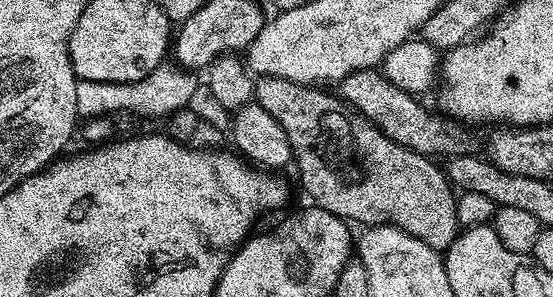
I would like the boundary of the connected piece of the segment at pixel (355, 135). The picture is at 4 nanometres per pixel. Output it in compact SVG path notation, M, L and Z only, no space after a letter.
M267 75L261 76L254 85L254 99L261 107L268 109L268 113L272 113L272 117L276 117L280 125L284 125L284 133L288 133L288 141L294 154L293 162L296 167L298 163L302 187L310 194L309 202L351 224L395 227L424 241L424 245L428 245L433 251L445 253L454 238L460 234L456 217L456 191L447 179L445 170L439 164L437 167L433 158L392 141L355 107L345 103L337 94L329 95L326 91L329 90Z

